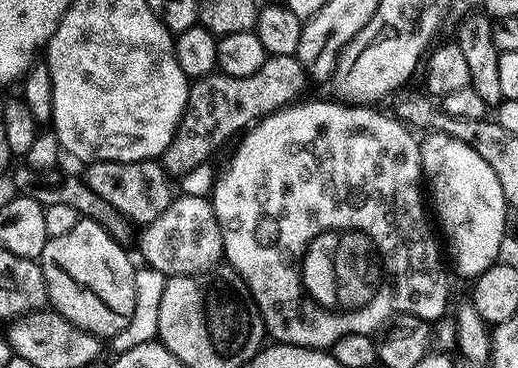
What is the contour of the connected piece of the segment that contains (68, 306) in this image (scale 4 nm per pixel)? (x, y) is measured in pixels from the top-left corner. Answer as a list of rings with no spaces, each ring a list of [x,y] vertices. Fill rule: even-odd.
[[[83,215],[79,216],[76,227],[70,228],[66,234],[49,238],[40,264],[53,312],[99,339],[124,332],[138,305],[134,265],[125,251],[124,245],[104,226]]]

